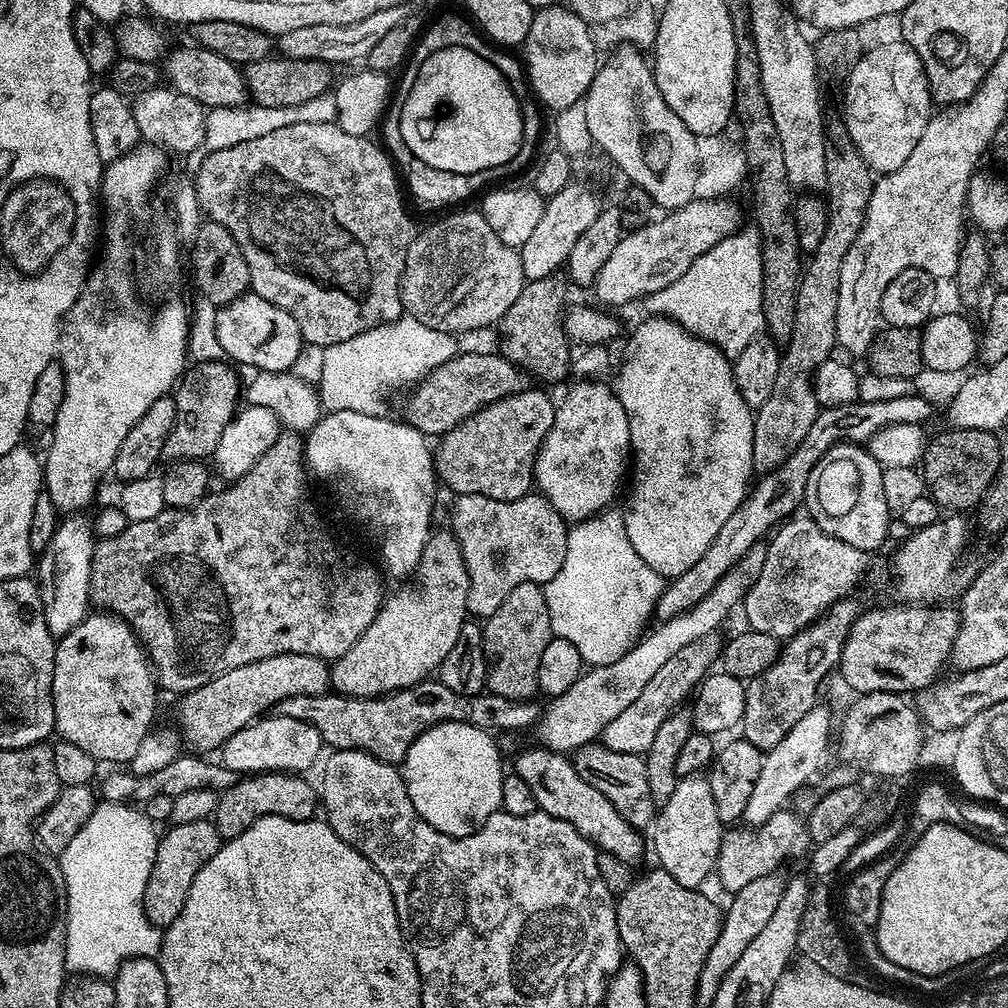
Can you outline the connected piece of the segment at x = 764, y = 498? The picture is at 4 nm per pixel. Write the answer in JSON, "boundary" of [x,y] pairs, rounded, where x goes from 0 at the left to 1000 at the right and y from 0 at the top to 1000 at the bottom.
{"boundary":[[[835,403],[822,404],[817,410],[821,417],[830,417],[829,425],[821,425],[821,417],[815,417],[811,413],[813,421],[808,419],[810,425],[804,423],[806,433],[800,431],[794,443],[782,453],[786,458],[786,464],[780,463],[778,460],[775,464],[770,465],[765,474],[755,475],[758,477],[751,484],[749,481],[732,502],[732,506],[728,506],[728,510],[724,510],[724,514],[720,516],[720,522],[716,522],[716,526],[712,528],[712,534],[704,540],[700,550],[696,550],[696,554],[692,554],[692,558],[688,558],[688,562],[685,562],[685,565],[681,565],[677,570],[662,578],[659,588],[655,590],[653,596],[654,606],[656,608],[659,606],[660,612],[664,613],[676,607],[684,607],[696,593],[700,593],[700,589],[704,589],[712,582],[715,575],[718,574],[718,570],[725,563],[731,563],[745,549],[742,547],[753,538],[754,532],[760,531],[759,533],[761,533],[771,521],[781,517],[789,509],[786,507],[793,500],[795,503],[799,499],[800,489],[803,487],[804,477],[808,472],[802,466],[802,456],[815,456],[818,449],[822,447],[821,437],[825,437],[825,433],[836,434],[840,426],[837,416],[838,407]]]}

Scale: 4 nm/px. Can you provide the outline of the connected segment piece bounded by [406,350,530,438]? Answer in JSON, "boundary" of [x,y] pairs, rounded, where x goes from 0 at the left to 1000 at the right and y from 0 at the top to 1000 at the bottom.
{"boundary":[[[457,348],[422,373],[408,386],[410,389],[405,397],[404,420],[421,430],[422,434],[436,435],[474,407],[512,389],[521,388],[526,377],[520,366],[506,360],[499,351],[489,349]]]}

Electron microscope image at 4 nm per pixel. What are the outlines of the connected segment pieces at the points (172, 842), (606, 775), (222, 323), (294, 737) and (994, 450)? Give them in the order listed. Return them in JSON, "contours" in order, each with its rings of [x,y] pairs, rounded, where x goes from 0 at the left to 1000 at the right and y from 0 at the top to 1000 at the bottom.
{"contours":[[[[209,813],[196,815],[185,815],[184,817],[171,817],[168,825],[158,830],[155,839],[155,854],[151,860],[151,866],[145,879],[143,888],[143,900],[147,902],[147,910],[156,919],[166,919],[181,907],[181,899],[185,895],[185,889],[188,887],[189,876],[192,875],[192,867],[212,851],[217,843],[220,830]]],[[[597,736],[578,738],[569,747],[569,757],[573,768],[585,776],[602,792],[632,823],[639,823],[651,813],[653,799],[647,794],[645,772],[638,749],[630,750],[613,744],[605,744]]],[[[247,288],[241,294],[232,296],[232,300],[221,303],[215,312],[215,333],[219,339],[221,350],[235,362],[247,361],[254,364],[257,368],[286,369],[295,364],[299,350],[304,342],[301,333],[296,327],[296,319],[284,312],[272,300],[264,300],[264,296],[255,294],[253,290]]],[[[266,708],[233,726],[217,743],[216,754],[235,768],[256,766],[302,768],[313,753],[314,755],[318,753],[317,742],[319,743],[317,725],[312,720],[277,708]]],[[[950,425],[938,428],[934,433],[925,433],[917,447],[917,483],[920,491],[924,492],[934,505],[944,510],[956,510],[959,509],[959,504],[964,504],[967,500],[969,503],[976,496],[981,482],[990,470],[992,437],[987,428]]]]}

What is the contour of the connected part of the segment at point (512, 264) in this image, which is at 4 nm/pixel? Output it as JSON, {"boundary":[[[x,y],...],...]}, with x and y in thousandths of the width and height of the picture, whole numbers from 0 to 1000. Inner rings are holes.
{"boundary":[[[452,208],[441,218],[437,218],[434,222],[429,222],[425,227],[414,229],[413,236],[410,238],[407,248],[403,252],[403,260],[401,261],[401,273],[397,275],[397,298],[401,301],[404,313],[410,313],[415,319],[422,320],[423,323],[430,324],[431,327],[447,329],[449,331],[457,331],[456,329],[468,329],[471,325],[484,325],[495,322],[496,317],[506,308],[506,304],[510,304],[510,300],[514,296],[514,292],[518,292],[522,275],[518,268],[518,256],[513,247],[502,244],[502,240],[498,240],[498,236],[494,236],[494,232],[490,232],[490,228],[486,228],[486,224],[482,220],[479,209],[472,210],[456,210],[460,208]]]}

